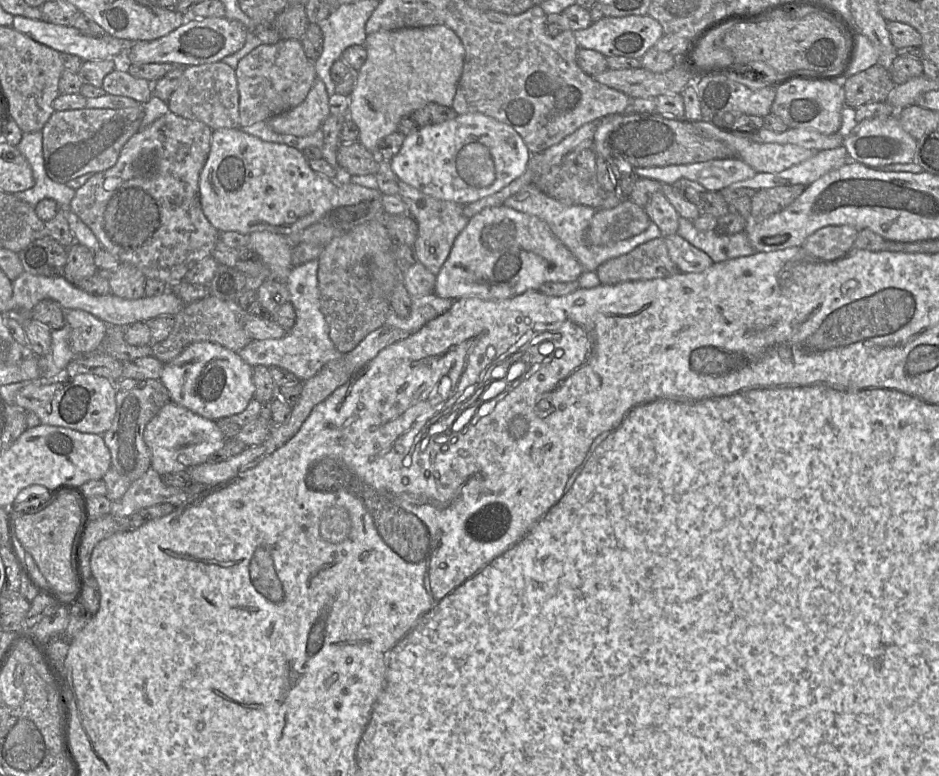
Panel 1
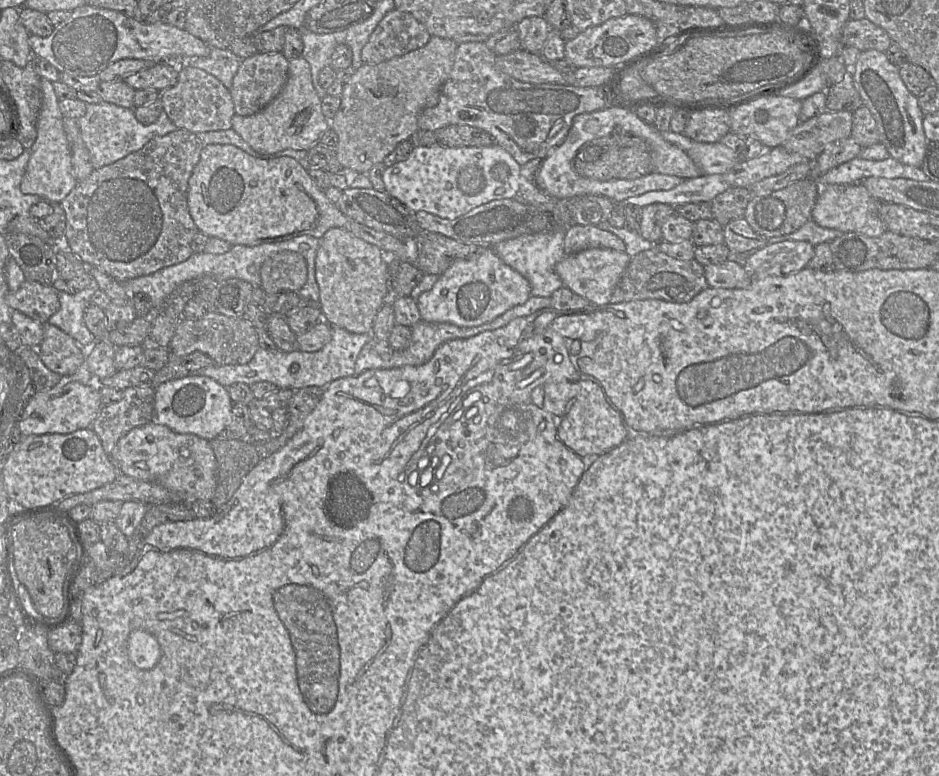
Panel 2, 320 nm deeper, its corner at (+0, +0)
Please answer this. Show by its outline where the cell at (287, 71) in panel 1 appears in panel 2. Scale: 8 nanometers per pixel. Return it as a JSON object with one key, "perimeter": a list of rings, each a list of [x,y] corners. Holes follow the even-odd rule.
{"perimeter":[[[257,52],[245,58],[233,77],[230,93],[235,113],[252,115],[266,107],[282,90],[288,78],[289,60],[282,52]]]}

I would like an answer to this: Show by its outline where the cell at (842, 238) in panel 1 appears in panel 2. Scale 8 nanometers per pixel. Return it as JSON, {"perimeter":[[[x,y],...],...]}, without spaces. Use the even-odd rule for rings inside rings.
{"perimeter":[[[806,241],[776,242],[751,252],[742,264],[753,278],[787,276],[807,267],[814,248]]]}

